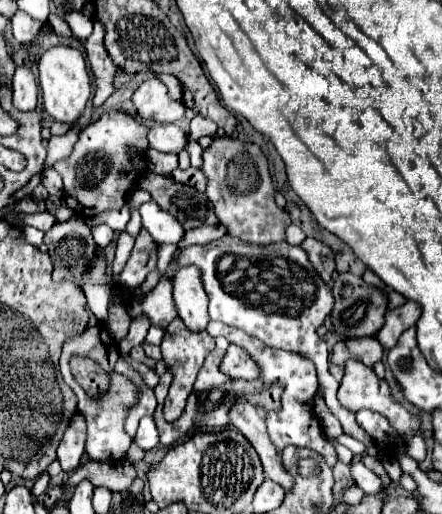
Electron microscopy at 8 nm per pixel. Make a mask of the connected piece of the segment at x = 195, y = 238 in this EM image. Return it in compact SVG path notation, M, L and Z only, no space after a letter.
M221 223L219 225L203 225L203 227L197 227L193 231L187 231L177 247L185 249L189 245L205 245L205 243L215 241L215 239L225 237L225 235L227 235L227 227Z

